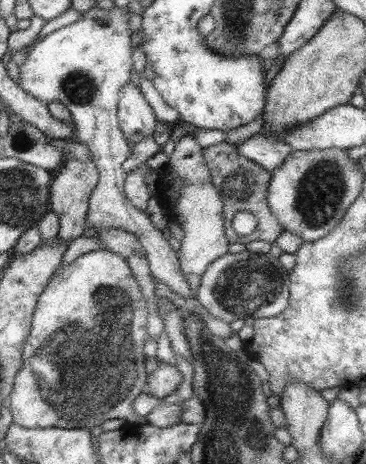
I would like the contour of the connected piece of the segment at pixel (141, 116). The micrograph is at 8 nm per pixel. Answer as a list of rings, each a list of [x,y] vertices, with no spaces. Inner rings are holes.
[[[126,83],[118,96],[118,125],[128,143],[136,144],[146,136],[152,136],[155,115],[143,95],[132,83]]]

